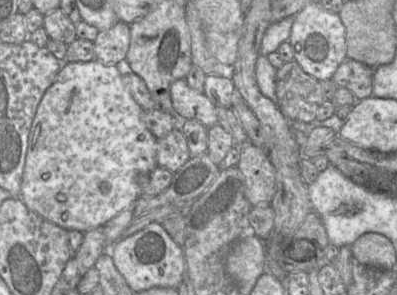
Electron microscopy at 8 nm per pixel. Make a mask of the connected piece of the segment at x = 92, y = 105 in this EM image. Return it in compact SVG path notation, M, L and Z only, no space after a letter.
M97 59L88 62L63 62L56 80L45 91L36 110L29 135L28 150L19 196L20 199L30 210L68 231L78 230L87 232L98 227L103 227L109 220L116 217L141 196L141 188L137 182L138 176L142 173L150 173L157 167L157 139L147 129L143 122L143 111L144 110L135 102L129 91L126 89L120 67L105 65Z

